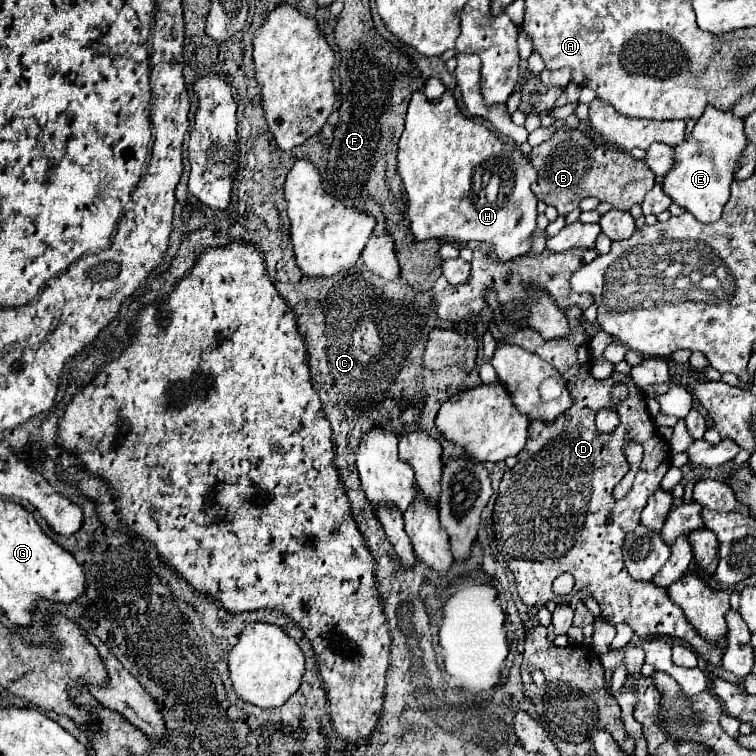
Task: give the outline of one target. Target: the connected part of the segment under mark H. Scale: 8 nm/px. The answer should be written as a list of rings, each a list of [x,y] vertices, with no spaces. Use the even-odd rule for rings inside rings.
[[[420,91],[410,99],[406,127],[398,141],[398,175],[406,187],[408,219],[414,241],[438,239],[442,243],[486,241],[494,247],[498,261],[510,261],[530,251],[530,237],[536,229],[536,197],[530,185],[538,173],[520,149],[502,143],[484,125],[464,117],[450,91],[438,101],[428,101]]]

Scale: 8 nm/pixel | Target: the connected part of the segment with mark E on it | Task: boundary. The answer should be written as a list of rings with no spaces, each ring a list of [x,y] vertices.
[[[706,107],[690,137],[674,149],[678,161],[674,163],[674,169],[666,173],[666,179],[662,179],[662,189],[668,197],[672,197],[676,205],[690,211],[698,221],[718,221],[730,197],[730,183],[734,181],[734,171],[742,159],[742,151],[746,149],[746,145],[748,141],[742,119],[732,117],[732,113]]]

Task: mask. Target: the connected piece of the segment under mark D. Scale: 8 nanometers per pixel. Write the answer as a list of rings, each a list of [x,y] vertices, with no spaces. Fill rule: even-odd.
[[[576,307],[568,309],[566,313],[570,327],[576,331],[576,335],[572,335],[572,339],[554,339],[554,341],[544,341],[540,337],[540,333],[536,333],[534,329],[526,327],[526,329],[514,329],[512,333],[506,331],[504,333],[504,341],[506,343],[516,343],[520,347],[524,347],[530,353],[536,353],[538,357],[542,357],[544,361],[548,361],[552,367],[558,369],[558,373],[566,379],[566,387],[570,391],[572,397],[572,407],[570,411],[560,417],[554,425],[544,425],[540,421],[532,421],[528,425],[528,443],[526,447],[518,453],[518,465],[508,469],[500,481],[498,487],[498,497],[494,503],[494,513],[496,515],[496,523],[494,523],[494,531],[496,531],[496,539],[500,539],[504,545],[508,545],[508,549],[504,551],[504,559],[508,561],[508,567],[512,569],[514,577],[516,577],[516,589],[518,595],[522,599],[524,605],[532,607],[536,603],[548,603],[548,601],[556,601],[558,597],[552,593],[552,581],[560,575],[560,573],[572,573],[576,583],[572,589],[572,595],[576,595],[578,591],[586,589],[596,597],[596,603],[602,609],[602,615],[612,619],[612,623],[628,623],[638,637],[654,637],[654,635],[672,635],[678,637],[686,643],[692,645],[692,649],[702,655],[706,661],[710,661],[712,665],[720,665],[722,659],[722,649],[718,645],[712,645],[708,641],[704,641],[694,627],[686,621],[682,609],[678,605],[674,605],[668,599],[668,591],[662,587],[656,587],[654,583],[642,583],[642,581],[634,581],[624,563],[622,563],[622,545],[626,539],[626,533],[630,533],[632,529],[638,527],[640,523],[640,513],[650,497],[650,493],[654,489],[660,489],[660,481],[664,477],[664,473],[670,467],[670,449],[668,443],[662,441],[662,437],[656,431],[654,419],[646,409],[646,399],[642,395],[642,391],[634,385],[634,381],[630,381],[630,375],[622,375],[622,373],[612,373],[608,379],[598,381],[590,375],[590,353],[588,353],[588,335],[582,331],[580,325],[580,317],[582,311]],[[618,381],[624,381],[630,389],[630,395],[624,403],[614,405],[610,401],[610,387]],[[602,407],[610,407],[618,413],[620,417],[620,425],[612,431],[612,433],[602,433],[596,429],[594,425],[594,417],[596,411]],[[634,439],[634,443],[642,443],[644,447],[644,459],[642,459],[642,467],[636,473],[634,479],[634,487],[632,491],[622,499],[622,501],[614,501],[612,499],[612,489],[614,485],[630,471],[630,465],[626,461],[624,455],[624,447]],[[608,515],[614,515],[610,523],[606,523]]]

